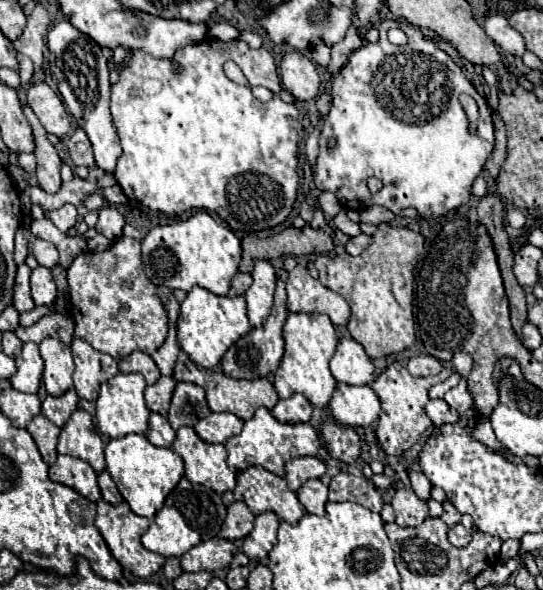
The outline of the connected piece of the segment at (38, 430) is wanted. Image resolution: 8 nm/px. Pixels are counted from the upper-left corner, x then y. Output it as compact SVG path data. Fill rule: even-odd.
M37 415L33 421L27 425L27 431L31 433L33 441L39 447L39 453L47 465L53 465L57 459L57 437L59 437L59 427L53 425L47 417Z

